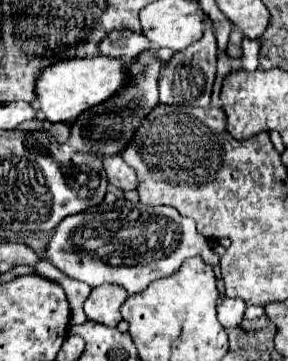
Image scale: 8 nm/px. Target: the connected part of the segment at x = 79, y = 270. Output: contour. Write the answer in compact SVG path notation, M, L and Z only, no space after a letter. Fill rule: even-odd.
M118 200L112 206L102 202L84 212L66 216L56 226L54 236L46 246L46 260L54 264L68 278L84 282L90 288L98 288L102 284L118 284L126 288L128 294L142 292L152 280L176 272L182 266L182 262L190 256L214 256L206 238L196 232L194 220L180 216L170 206L144 206L140 202L132 204L126 200Z

